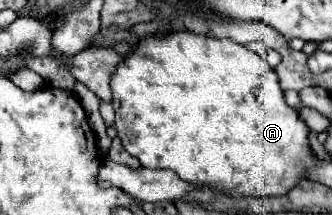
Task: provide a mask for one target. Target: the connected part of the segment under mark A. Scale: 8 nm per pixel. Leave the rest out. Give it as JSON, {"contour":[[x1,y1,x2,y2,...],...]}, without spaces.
{"contour":[[188,29,172,31,162,37,148,37,142,43,136,43,132,47,132,53,124,57,124,63,118,63,112,79,110,79,110,89,112,89,112,103,116,109,116,131,118,137,124,145,124,149,134,155,144,167,152,169,172,169,178,173,180,179,188,183,198,183,198,185,210,185,218,191,226,191,230,195,254,195,254,197,274,197,274,195,284,195,290,191,300,179,306,177,306,169,314,165,314,157,310,151,308,143,308,127,298,119,298,111,288,107,284,101,284,91,278,85,278,75,274,69,260,59,254,51,250,51,244,45,238,45,228,39,212,39,210,35,198,35]]}

